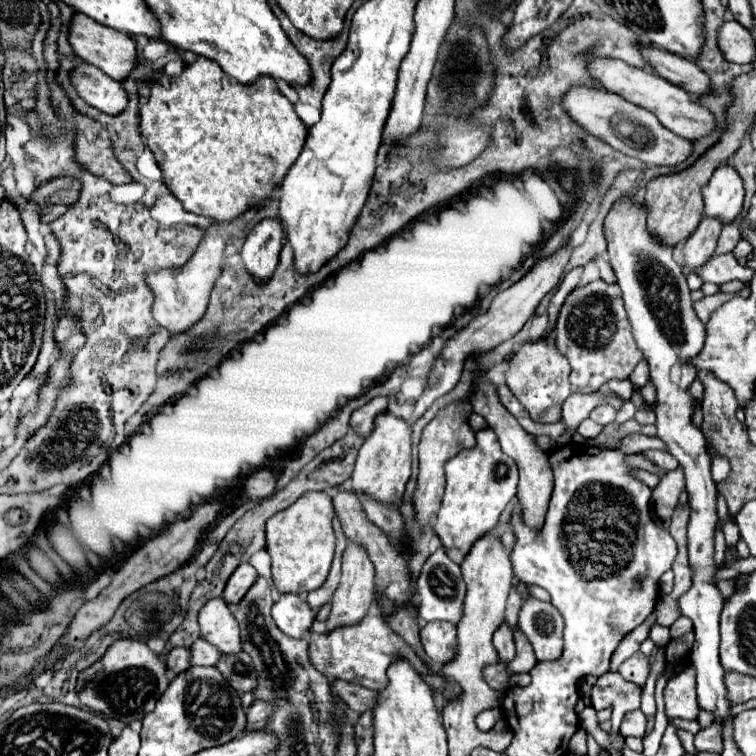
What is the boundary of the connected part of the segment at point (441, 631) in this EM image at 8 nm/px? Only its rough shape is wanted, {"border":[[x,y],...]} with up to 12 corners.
{"border":[[427,622],[421,644],[427,656],[445,664],[455,654],[455,626]]}

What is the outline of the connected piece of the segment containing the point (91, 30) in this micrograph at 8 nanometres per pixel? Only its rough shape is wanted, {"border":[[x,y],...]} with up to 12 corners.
{"border":[[71,18],[67,38],[81,60],[123,80],[137,60],[127,34]]}

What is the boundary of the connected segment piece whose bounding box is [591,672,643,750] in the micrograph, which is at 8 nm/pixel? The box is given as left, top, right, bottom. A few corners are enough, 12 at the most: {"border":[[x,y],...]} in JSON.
{"border":[[617,672],[603,674],[591,688],[595,710],[611,708],[611,740],[617,740],[623,714],[637,710],[643,686]]}

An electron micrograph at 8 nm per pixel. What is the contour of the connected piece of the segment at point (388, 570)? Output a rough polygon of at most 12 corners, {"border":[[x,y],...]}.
{"border":[[335,486],[333,506],[347,538],[375,564],[377,592],[397,606],[411,596],[409,568],[367,520],[359,498]]}

